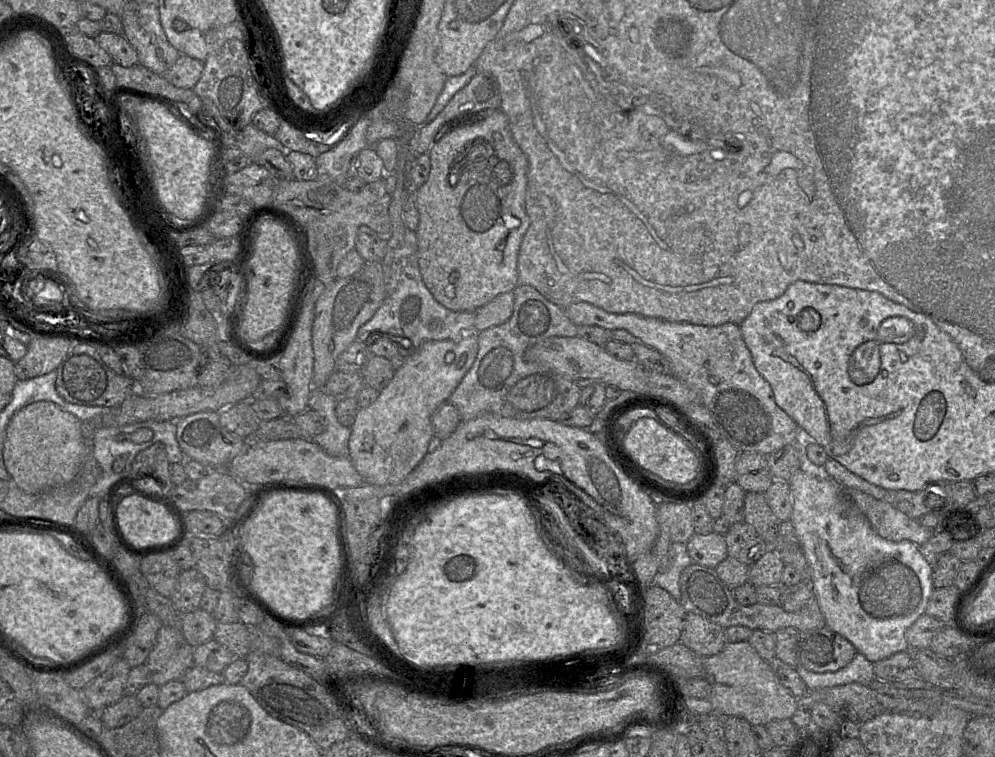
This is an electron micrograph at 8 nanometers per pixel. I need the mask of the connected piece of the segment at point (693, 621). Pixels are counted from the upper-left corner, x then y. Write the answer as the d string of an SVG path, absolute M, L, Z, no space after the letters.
M686 612L680 642L701 657L719 653L725 641L725 628L692 612Z

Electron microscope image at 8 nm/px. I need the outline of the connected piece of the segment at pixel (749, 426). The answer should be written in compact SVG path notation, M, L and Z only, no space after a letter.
M587 302L572 303L565 311L577 326L623 329L660 352L669 363L669 373L698 393L700 403L709 410L722 436L739 453L768 456L800 441L800 427L777 405L770 384L755 367L739 325L701 326L633 313L614 314Z

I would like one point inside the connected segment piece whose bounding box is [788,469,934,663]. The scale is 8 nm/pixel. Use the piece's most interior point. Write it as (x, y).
(870, 590)

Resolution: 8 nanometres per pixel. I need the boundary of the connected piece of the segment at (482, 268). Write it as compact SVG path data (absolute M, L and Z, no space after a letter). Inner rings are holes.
M499 109L499 110L493 110L484 113L482 116L478 116L478 119L475 120L469 120L460 123L460 126L458 128L455 128L445 135L440 135L437 137L437 141L431 146L428 155L430 158L430 173L428 176L427 181L419 187L416 192L416 207L419 213L419 225L416 230L416 238L417 238L417 259L418 259L418 265L419 265L419 270L422 276L422 280L427 287L427 289L430 291L430 293L433 295L435 300L439 302L442 306L445 308L452 310L452 311L477 311L479 308L482 306L486 305L490 301L492 301L495 297L497 297L500 294L507 293L507 292L513 292L515 288L519 285L518 284L518 254L519 254L519 249L522 243L522 240L527 232L527 229L529 228L530 221L529 217L526 213L526 207L525 207L525 200L526 200L526 193L527 193L527 174L528 174L528 160L526 155L523 153L523 151L519 148L519 146L515 143L512 133L510 130L509 126L509 121L508 117ZM486 144L489 144L493 150L493 154L489 154L488 159L469 159L469 153L468 155L466 154L466 149L474 148L476 145L483 145L485 146Z

